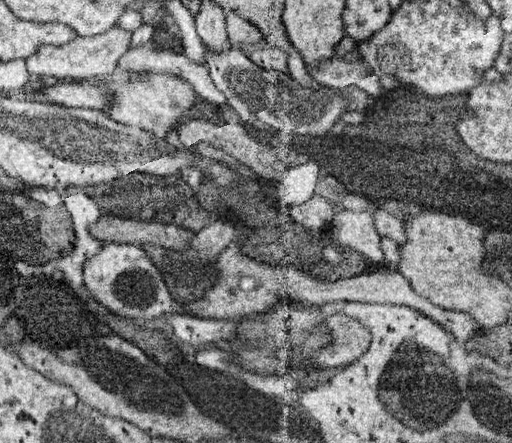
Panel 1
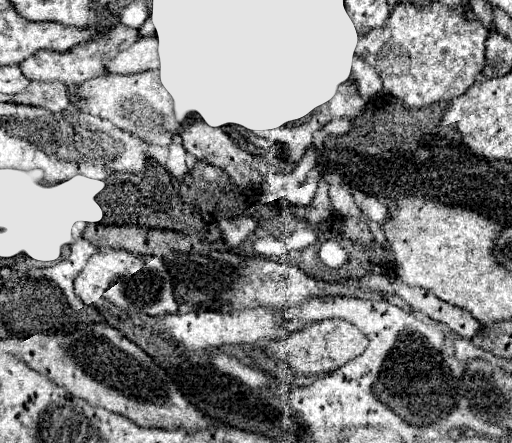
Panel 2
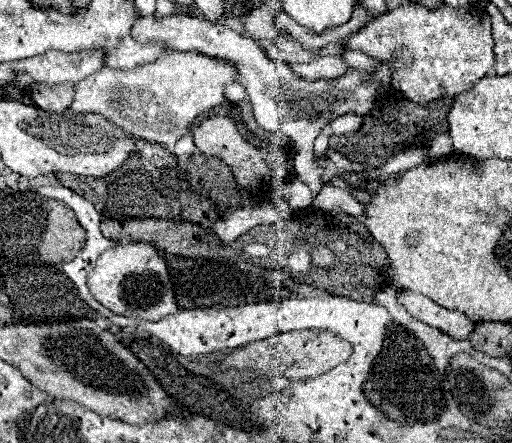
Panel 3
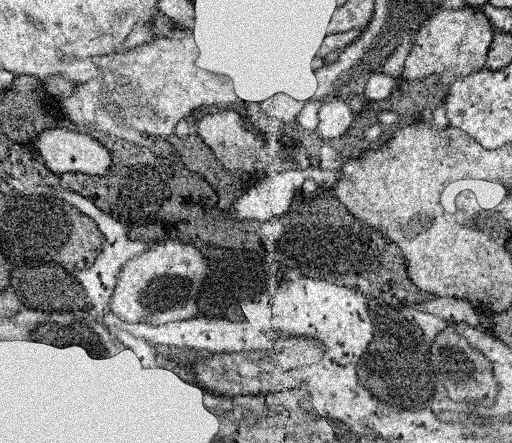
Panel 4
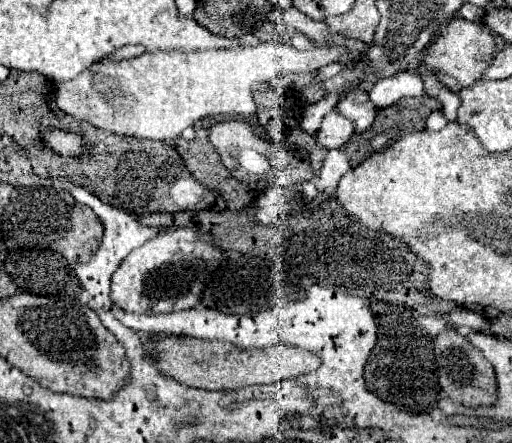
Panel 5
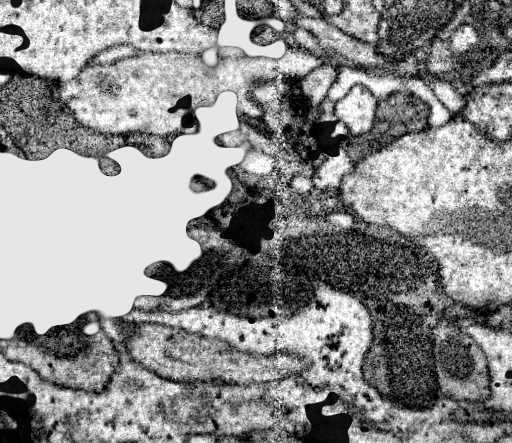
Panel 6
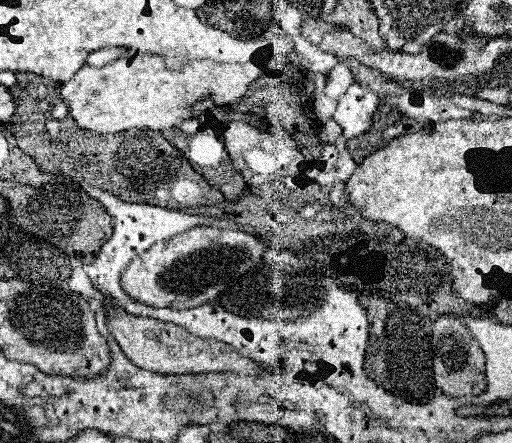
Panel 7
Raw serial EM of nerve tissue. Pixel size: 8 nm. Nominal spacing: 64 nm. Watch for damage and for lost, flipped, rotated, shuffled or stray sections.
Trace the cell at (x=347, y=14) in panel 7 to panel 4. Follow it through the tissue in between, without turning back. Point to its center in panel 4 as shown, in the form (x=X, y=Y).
(x=355, y=16)

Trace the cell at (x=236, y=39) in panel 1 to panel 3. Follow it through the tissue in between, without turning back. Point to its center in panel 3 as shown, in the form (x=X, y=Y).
(x=260, y=23)

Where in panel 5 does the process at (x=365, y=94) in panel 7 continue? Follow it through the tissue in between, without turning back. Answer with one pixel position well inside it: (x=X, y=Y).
(x=359, y=108)

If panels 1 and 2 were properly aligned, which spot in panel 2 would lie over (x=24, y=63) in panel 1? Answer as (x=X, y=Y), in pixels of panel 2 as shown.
(x=23, y=64)

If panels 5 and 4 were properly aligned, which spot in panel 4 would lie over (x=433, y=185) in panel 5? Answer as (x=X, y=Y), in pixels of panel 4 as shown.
(x=427, y=177)

